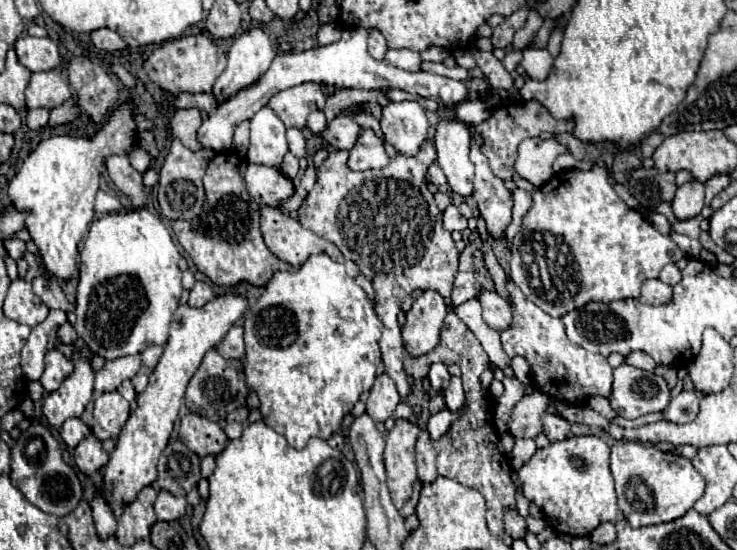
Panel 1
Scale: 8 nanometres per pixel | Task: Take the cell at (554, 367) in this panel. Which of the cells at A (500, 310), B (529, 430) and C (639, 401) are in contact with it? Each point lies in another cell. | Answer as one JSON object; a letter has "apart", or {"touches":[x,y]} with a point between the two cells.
{"A":{"touches":[512,319]},"B":{"touches":[543,391]},"C":{"touches":[611,382]}}

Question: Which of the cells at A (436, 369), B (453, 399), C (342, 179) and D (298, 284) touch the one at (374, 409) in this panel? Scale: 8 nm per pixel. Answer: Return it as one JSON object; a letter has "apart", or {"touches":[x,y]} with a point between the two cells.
{"A":"apart","B":"apart","C":{"touches":[394,382]},"D":{"touches":[373,382]}}

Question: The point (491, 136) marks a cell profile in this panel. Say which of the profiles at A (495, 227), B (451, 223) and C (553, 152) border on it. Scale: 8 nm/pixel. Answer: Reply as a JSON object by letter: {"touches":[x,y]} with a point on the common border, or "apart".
{"A":{"touches":[487,159]},"B":"apart","C":{"touches":[517,150]}}

